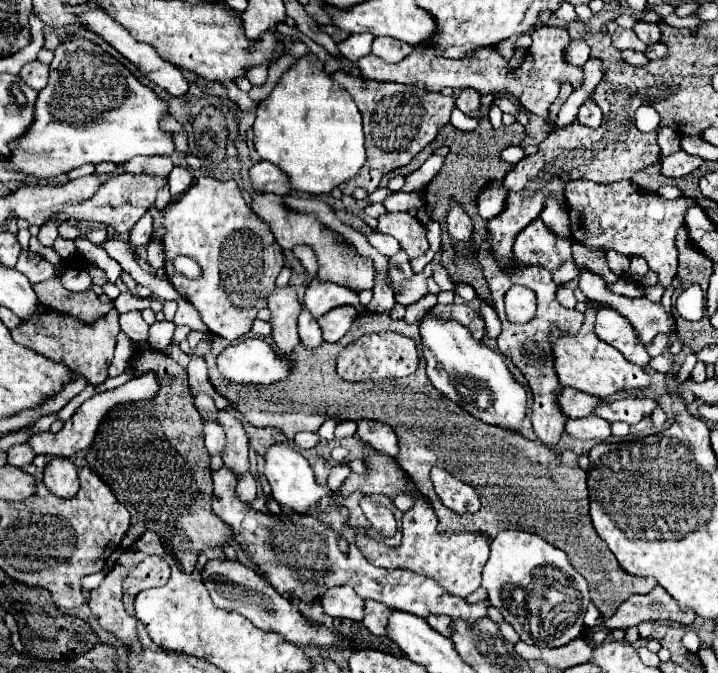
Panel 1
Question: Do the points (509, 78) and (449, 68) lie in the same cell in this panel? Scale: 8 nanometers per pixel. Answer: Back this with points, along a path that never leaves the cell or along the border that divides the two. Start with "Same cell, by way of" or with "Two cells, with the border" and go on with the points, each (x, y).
Same cell, by way of (487, 86), (463, 70), (457, 65)

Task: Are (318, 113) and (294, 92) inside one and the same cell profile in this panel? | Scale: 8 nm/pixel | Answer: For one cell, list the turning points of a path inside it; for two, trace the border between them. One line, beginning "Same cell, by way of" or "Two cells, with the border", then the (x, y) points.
Same cell, by way of (310, 101)

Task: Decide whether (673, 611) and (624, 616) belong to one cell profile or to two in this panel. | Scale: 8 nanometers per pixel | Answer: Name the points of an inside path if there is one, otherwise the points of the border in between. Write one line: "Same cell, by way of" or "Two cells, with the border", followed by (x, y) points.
Same cell, by way of (649, 612)

